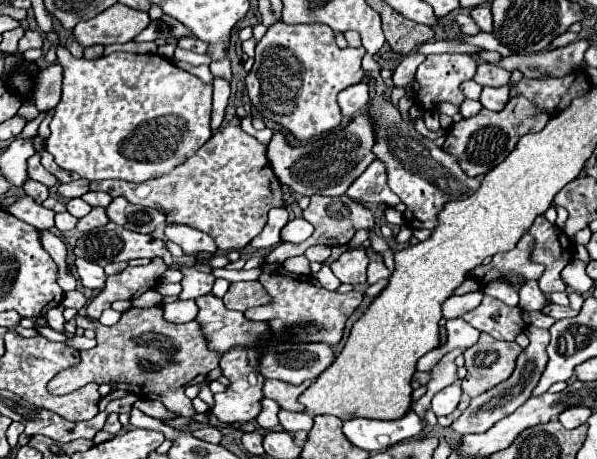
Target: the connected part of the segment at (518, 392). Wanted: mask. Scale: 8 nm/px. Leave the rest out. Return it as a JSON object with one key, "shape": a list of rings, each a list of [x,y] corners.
{"shape":[[[526,330],[526,336],[530,338],[530,346],[526,350],[522,350],[522,354],[516,358],[516,370],[512,372],[512,376],[508,380],[500,382],[498,386],[494,386],[492,390],[486,390],[480,396],[472,398],[472,402],[464,410],[464,414],[458,420],[454,420],[454,424],[452,424],[452,428],[458,434],[474,434],[474,432],[488,430],[500,418],[512,414],[518,406],[522,406],[532,396],[532,390],[536,388],[536,384],[546,368],[546,362],[548,362],[546,346],[550,342],[550,334],[548,334],[548,330]]]}

